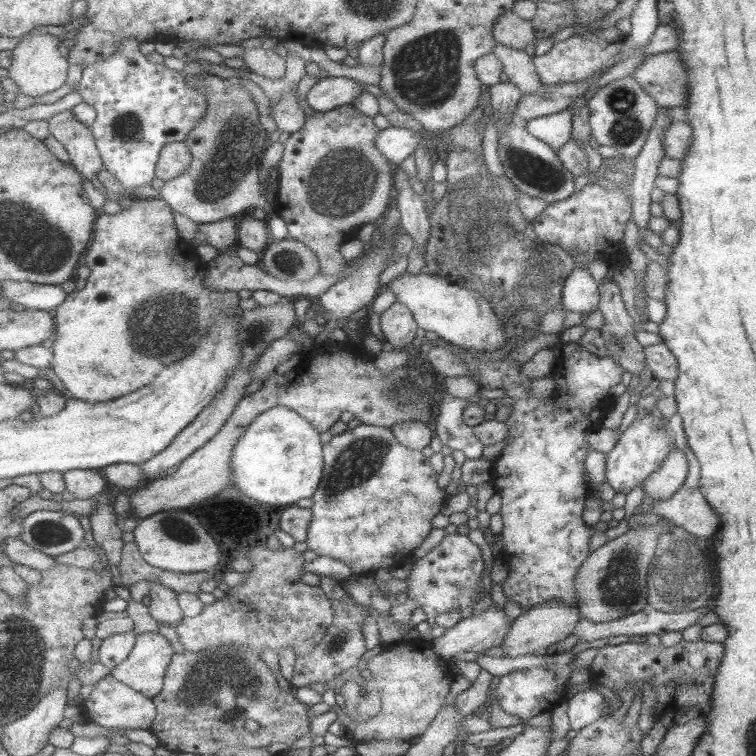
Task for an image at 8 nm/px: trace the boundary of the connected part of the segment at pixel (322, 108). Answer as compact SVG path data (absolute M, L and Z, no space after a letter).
M345 76L326 77L313 86L307 102L315 112L330 112L339 106L354 104L364 94L362 83Z

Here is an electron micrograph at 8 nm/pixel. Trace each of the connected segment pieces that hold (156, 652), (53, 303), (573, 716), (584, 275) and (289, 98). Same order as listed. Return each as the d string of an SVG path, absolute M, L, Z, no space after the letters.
M161 631L145 632L139 635L130 658L119 664L113 675L154 699L166 686L166 675L176 654L172 641Z
M2 281L2 295L23 309L48 311L58 309L68 298L60 285L42 285L34 282Z
M590 687L570 696L568 698L568 716L571 733L573 734L603 717L602 708L604 708L605 701L606 698L596 687Z
M575 268L564 284L564 308L574 313L594 312L600 306L600 290L589 270Z
M297 88L290 94L285 94L281 102L272 106L272 115L282 132L300 132L307 123L306 109L300 107Z

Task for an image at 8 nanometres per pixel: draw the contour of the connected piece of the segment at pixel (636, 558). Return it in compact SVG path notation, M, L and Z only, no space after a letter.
M669 519L660 520L653 525L629 529L622 536L606 542L591 552L587 562L577 574L577 597L582 618L594 622L616 620L638 612L649 604L647 601L647 577L649 566L657 552L658 537L661 532L671 528Z

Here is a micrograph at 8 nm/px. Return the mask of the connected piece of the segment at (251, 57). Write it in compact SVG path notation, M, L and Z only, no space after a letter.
M248 48L240 58L246 62L249 70L266 75L268 78L279 79L288 74L288 62L284 56L276 52L276 49Z

